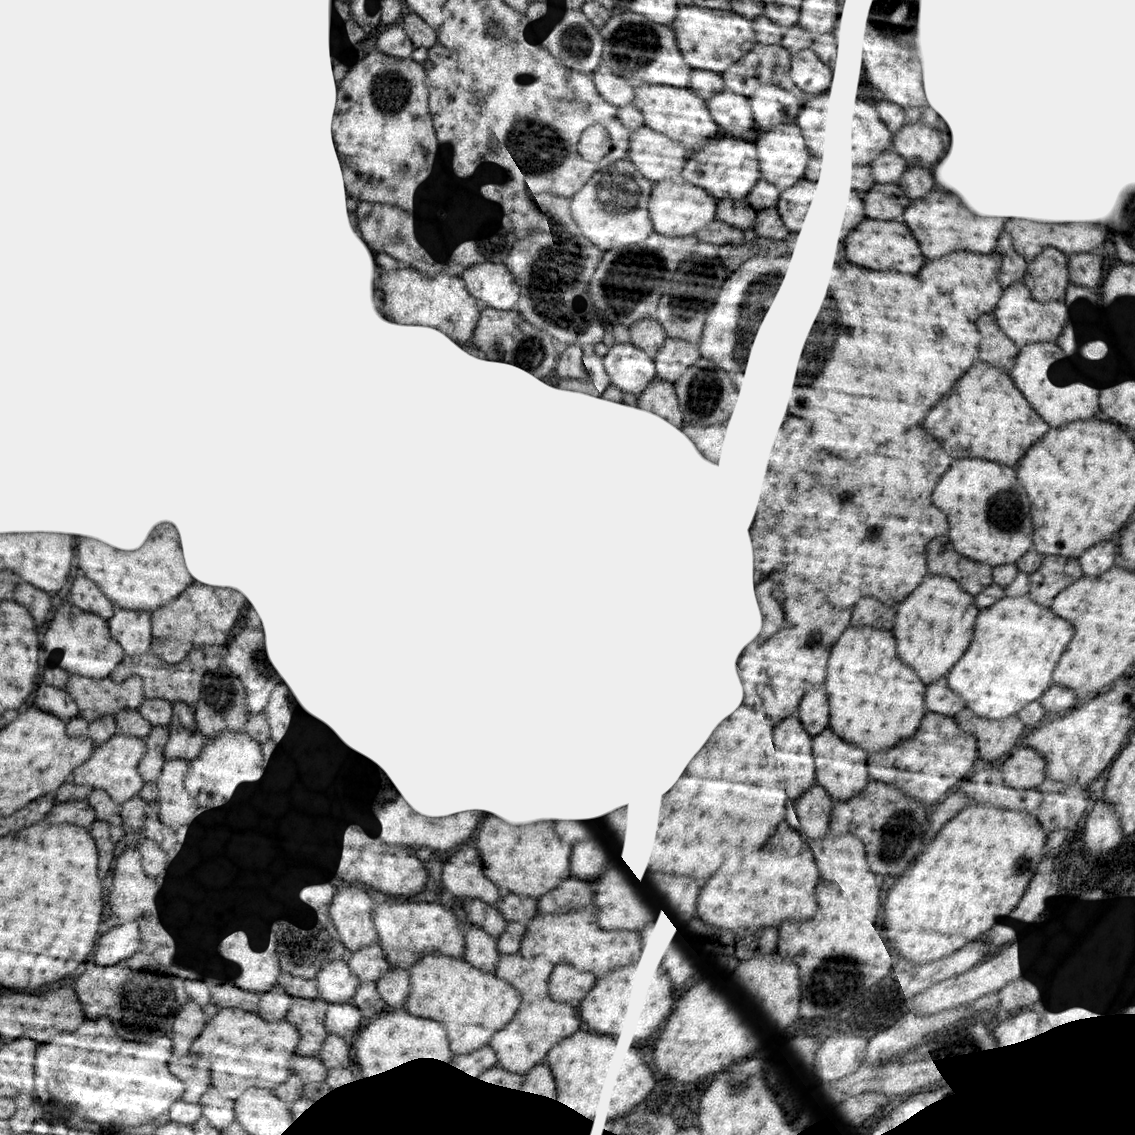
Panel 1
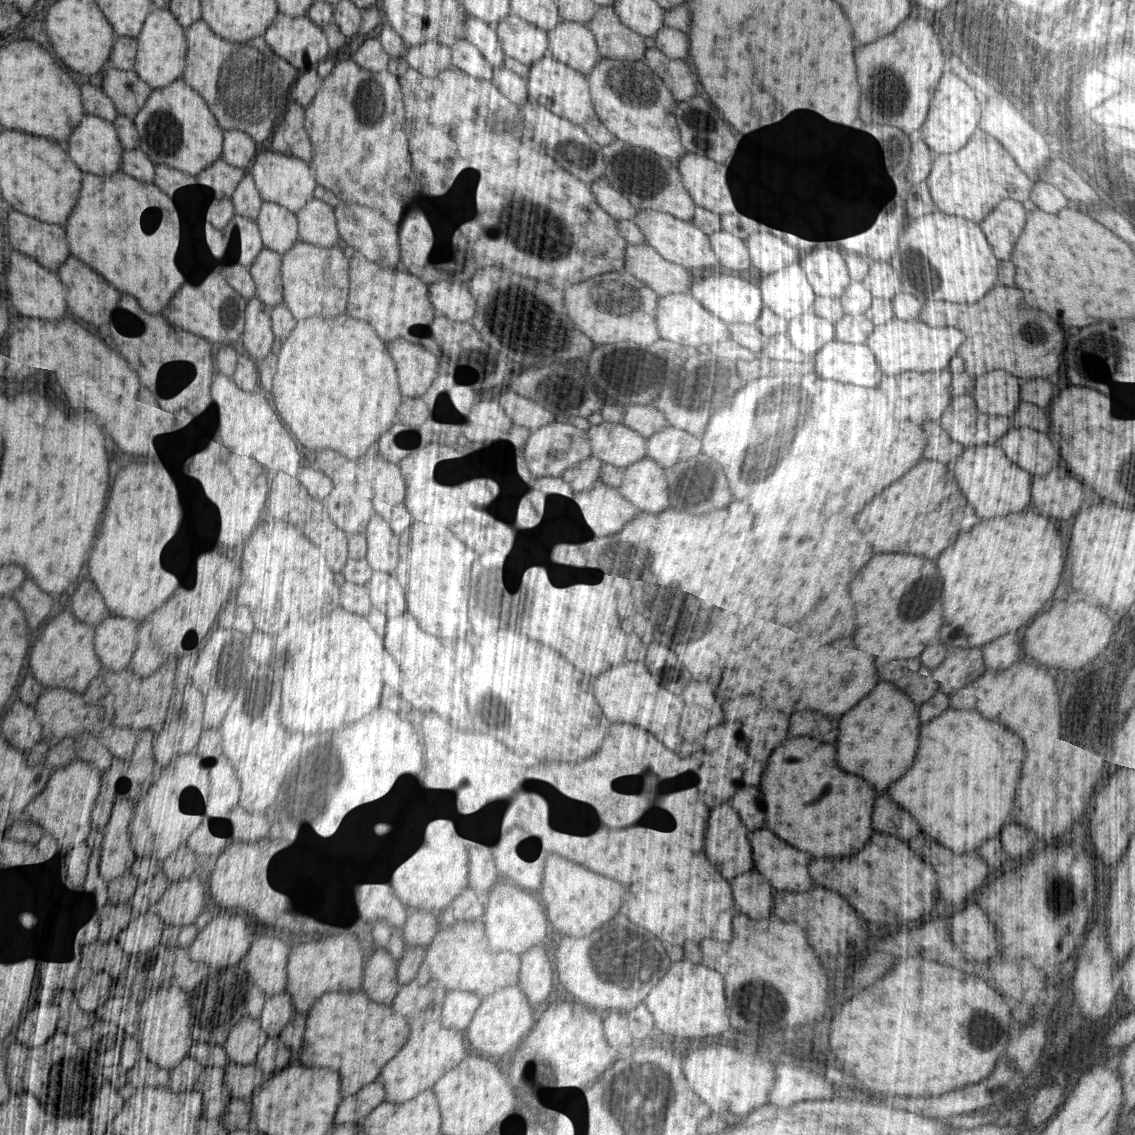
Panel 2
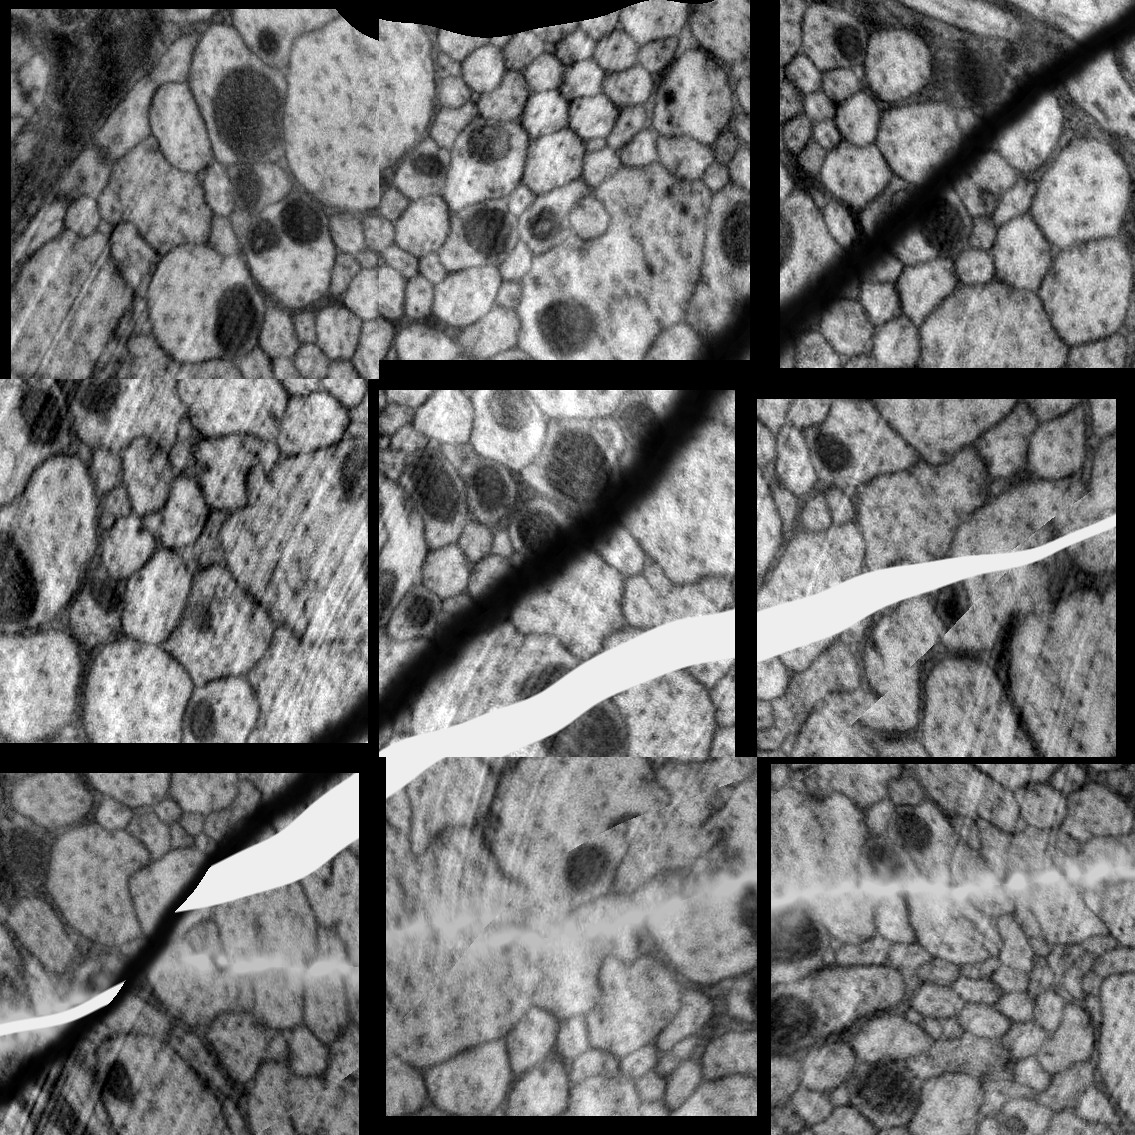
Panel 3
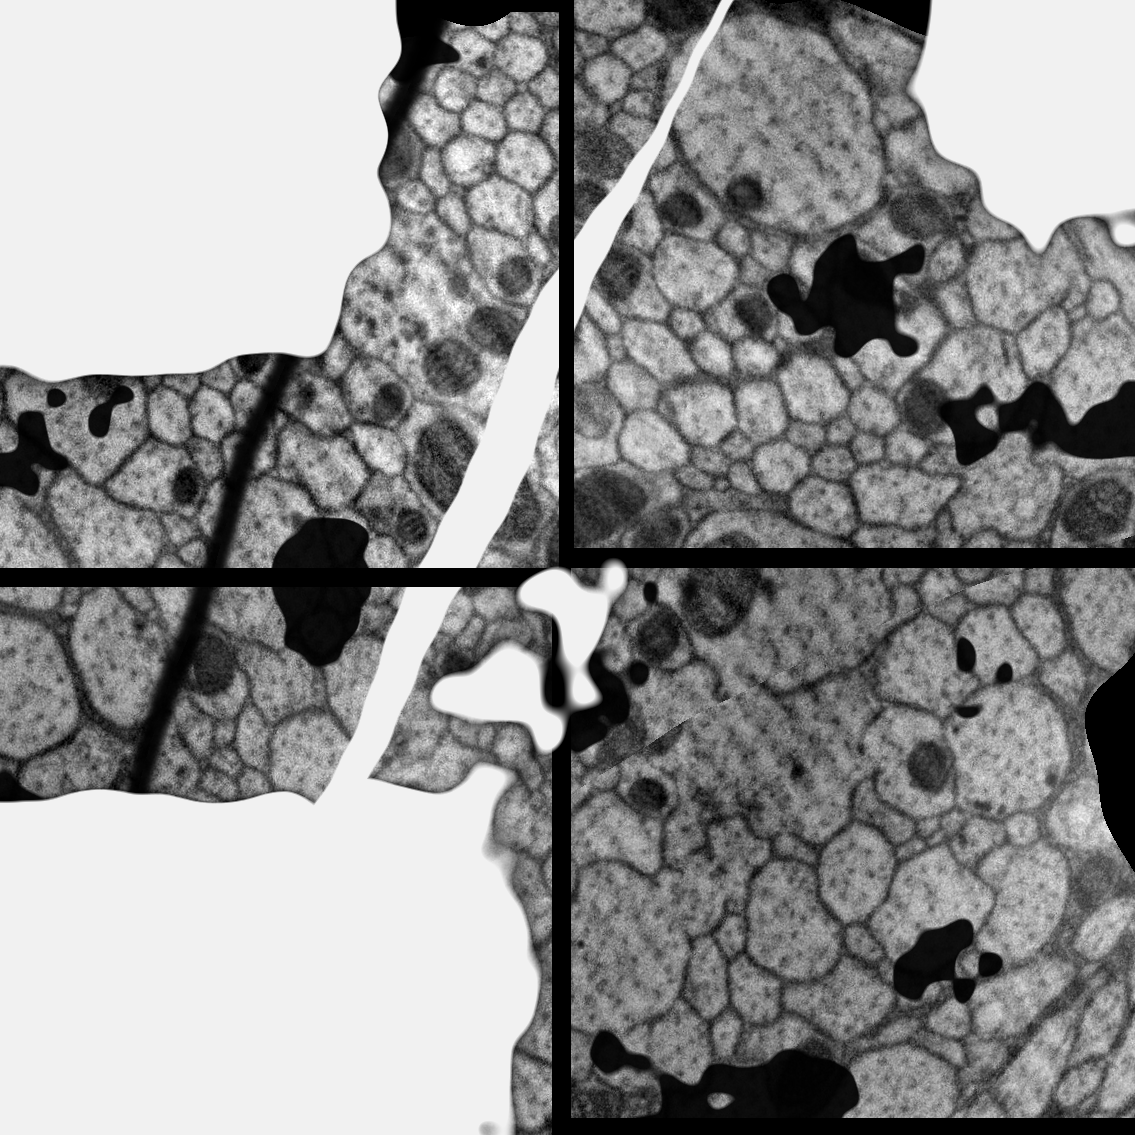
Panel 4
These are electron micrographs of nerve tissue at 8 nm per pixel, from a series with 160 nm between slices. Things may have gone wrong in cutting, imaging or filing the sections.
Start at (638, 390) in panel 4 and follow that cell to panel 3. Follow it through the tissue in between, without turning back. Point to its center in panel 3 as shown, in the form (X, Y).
(499, 330)

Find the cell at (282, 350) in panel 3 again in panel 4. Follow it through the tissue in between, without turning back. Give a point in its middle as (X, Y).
(873, 412)

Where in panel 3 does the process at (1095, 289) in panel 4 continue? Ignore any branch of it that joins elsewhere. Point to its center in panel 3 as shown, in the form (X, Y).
(82, 217)

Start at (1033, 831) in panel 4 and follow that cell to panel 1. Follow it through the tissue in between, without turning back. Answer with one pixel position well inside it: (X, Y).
(1096, 560)

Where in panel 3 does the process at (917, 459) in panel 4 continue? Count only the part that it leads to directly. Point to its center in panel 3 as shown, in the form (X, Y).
(256, 370)

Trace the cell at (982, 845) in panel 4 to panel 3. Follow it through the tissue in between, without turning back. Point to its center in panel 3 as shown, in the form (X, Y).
(144, 825)

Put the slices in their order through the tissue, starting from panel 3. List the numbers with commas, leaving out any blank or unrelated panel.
3, 2, 1, 4

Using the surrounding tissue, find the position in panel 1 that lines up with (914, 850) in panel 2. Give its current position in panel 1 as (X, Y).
(950, 723)

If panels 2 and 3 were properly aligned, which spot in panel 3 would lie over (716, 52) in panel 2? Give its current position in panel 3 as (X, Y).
(405, 88)

